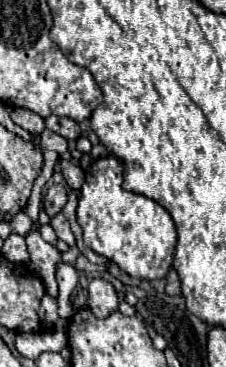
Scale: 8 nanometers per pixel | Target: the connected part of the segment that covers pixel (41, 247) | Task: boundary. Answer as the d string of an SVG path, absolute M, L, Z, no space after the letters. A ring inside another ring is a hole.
M31 231L27 237L27 249L31 255L33 273L45 283L49 295L57 295L57 281L55 281L55 267L61 261L61 253L57 247L43 241L39 231Z

